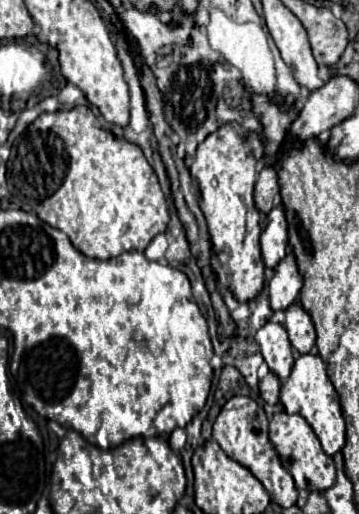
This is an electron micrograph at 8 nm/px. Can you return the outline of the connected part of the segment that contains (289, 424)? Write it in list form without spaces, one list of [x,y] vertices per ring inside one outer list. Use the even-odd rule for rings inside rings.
[[[286,412],[274,414],[270,420],[270,442],[278,452],[282,466],[292,474],[298,488],[306,488],[310,492],[324,492],[334,484],[336,480],[334,460],[324,454],[320,440],[300,414],[286,414]]]

